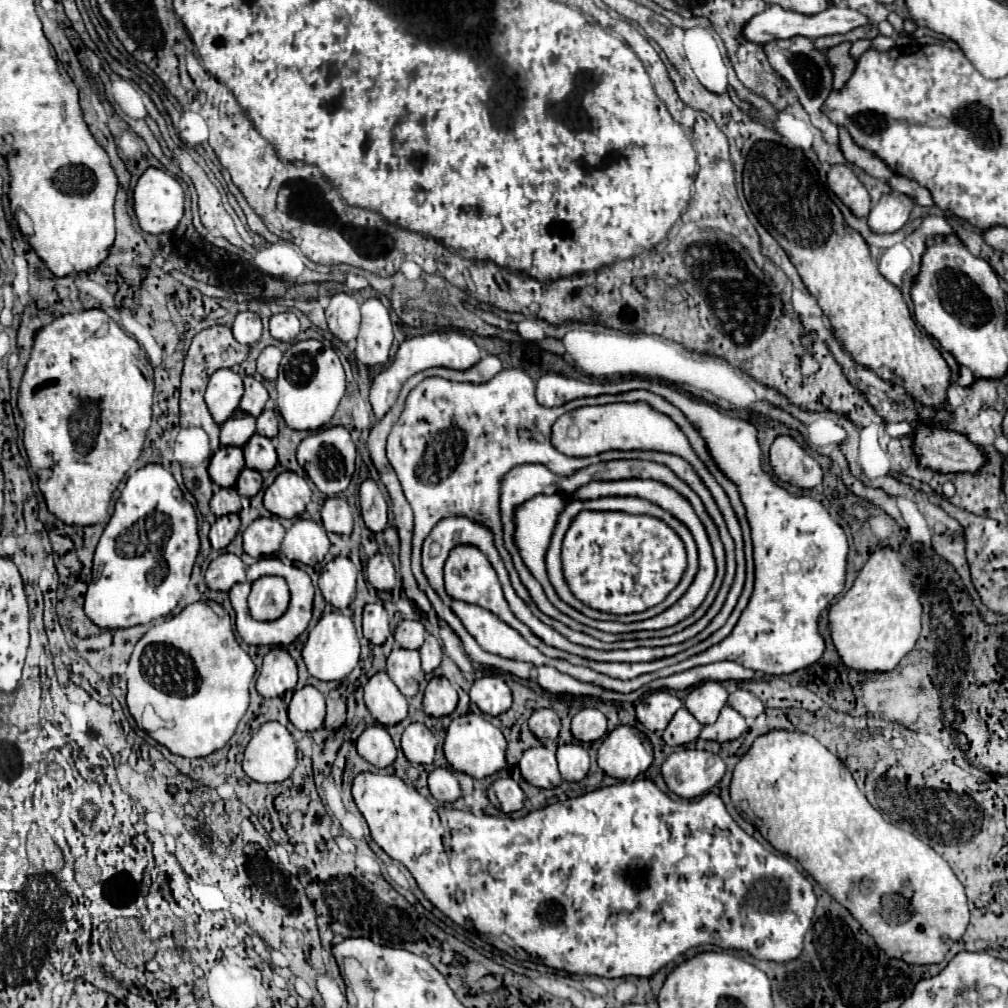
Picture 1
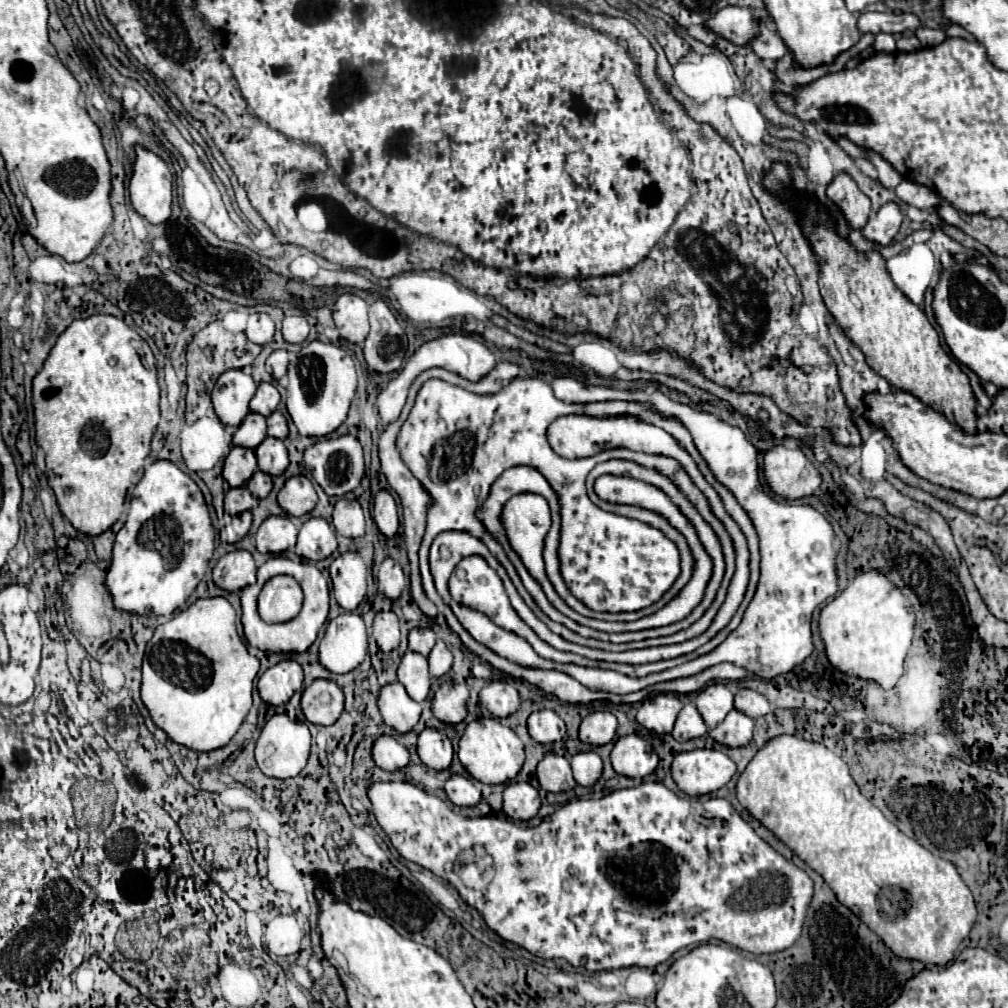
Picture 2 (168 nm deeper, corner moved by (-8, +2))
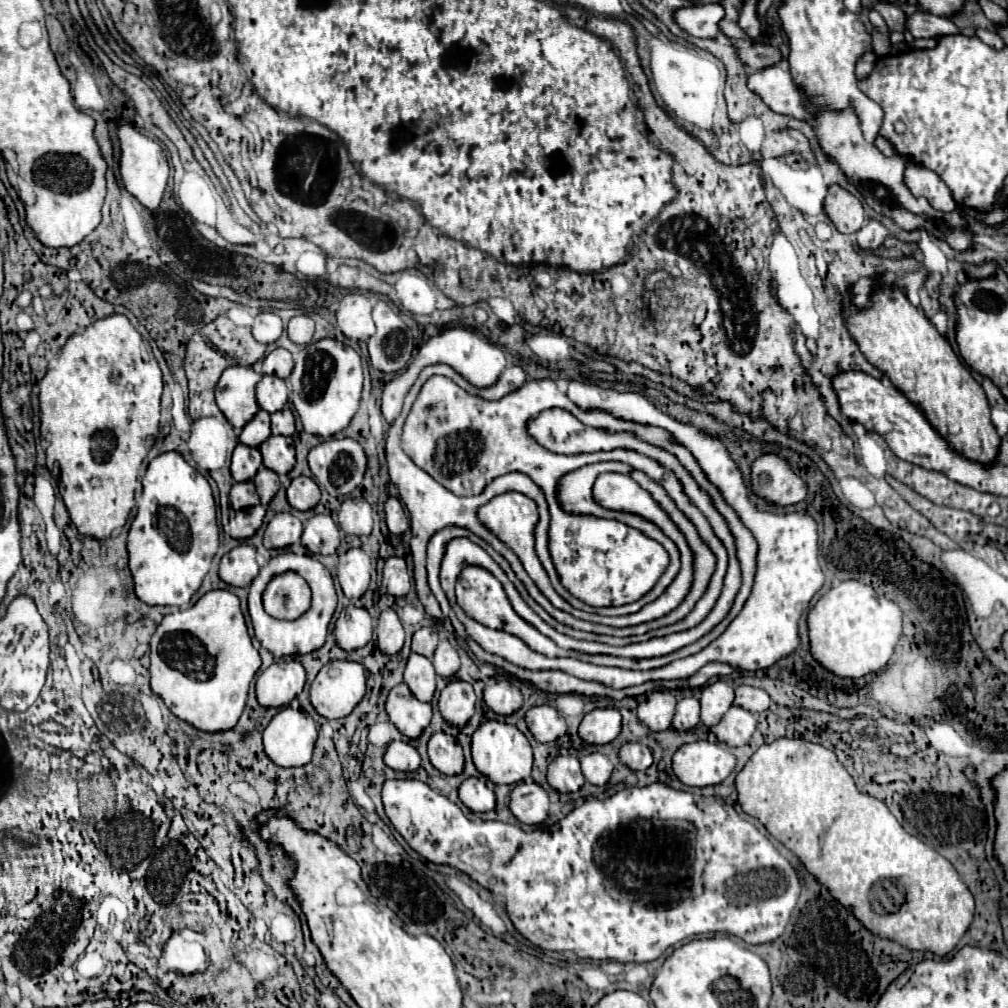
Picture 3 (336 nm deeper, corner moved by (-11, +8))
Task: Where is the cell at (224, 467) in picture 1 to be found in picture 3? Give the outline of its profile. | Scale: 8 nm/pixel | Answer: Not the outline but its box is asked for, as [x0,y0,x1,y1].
[231,443,261,481]

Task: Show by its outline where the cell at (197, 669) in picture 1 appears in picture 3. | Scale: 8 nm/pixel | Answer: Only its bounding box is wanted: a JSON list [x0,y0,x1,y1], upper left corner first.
[151,591,261,733]

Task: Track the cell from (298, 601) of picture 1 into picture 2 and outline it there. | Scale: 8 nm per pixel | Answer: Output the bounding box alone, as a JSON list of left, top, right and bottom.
[242,557,328,653]

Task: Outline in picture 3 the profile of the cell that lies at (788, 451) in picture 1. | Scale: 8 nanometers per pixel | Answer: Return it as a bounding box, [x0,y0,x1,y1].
[751,453,807,505]

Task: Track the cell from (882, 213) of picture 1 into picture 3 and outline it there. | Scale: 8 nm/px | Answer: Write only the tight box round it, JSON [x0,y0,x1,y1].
[855,219,889,249]

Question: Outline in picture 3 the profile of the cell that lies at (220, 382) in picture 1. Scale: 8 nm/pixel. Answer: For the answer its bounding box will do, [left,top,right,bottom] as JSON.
[217,365,261,429]

